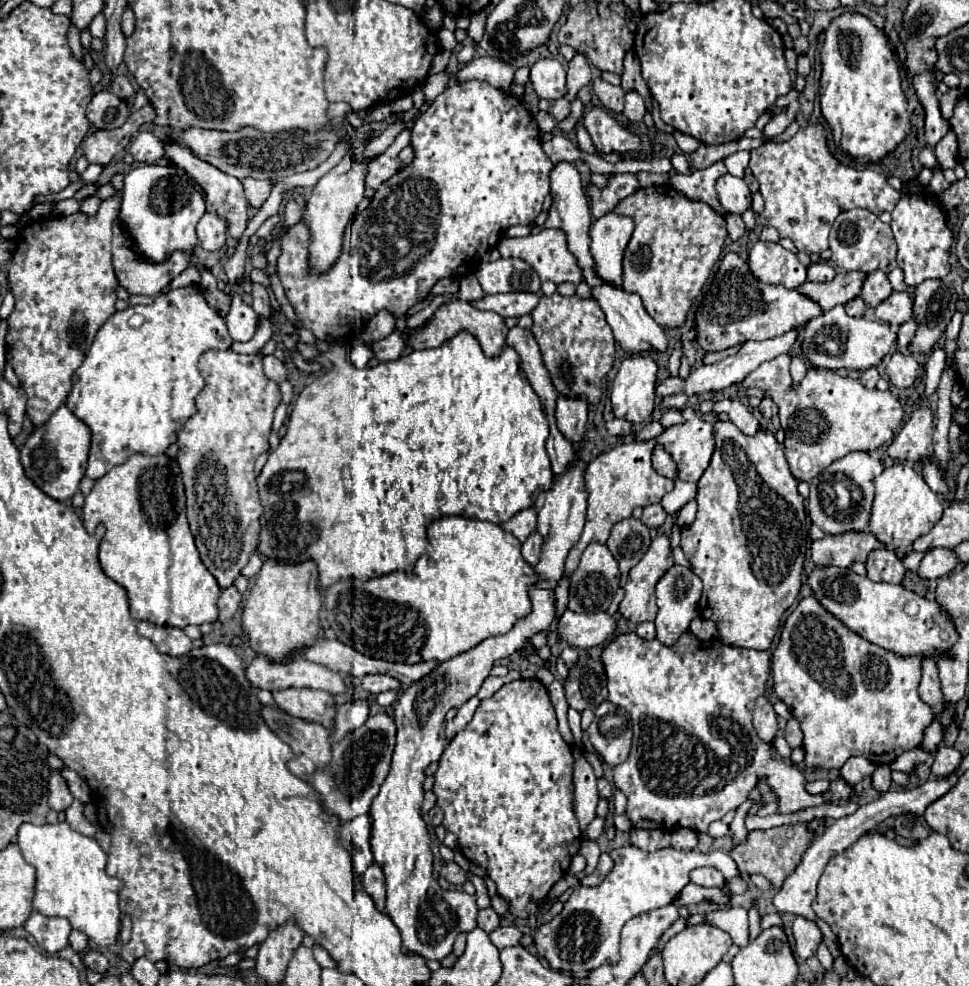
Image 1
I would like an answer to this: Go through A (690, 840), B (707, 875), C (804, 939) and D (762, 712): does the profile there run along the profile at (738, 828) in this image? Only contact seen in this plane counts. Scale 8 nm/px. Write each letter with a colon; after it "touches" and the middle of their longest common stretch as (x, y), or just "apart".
A: apart
B: apart
C: apart
D: apart

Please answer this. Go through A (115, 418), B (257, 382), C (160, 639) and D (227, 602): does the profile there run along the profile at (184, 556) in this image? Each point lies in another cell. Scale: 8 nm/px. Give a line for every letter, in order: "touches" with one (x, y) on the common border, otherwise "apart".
A: touches (126, 460)
B: touches (190, 529)
C: touches (160, 624)
D: touches (217, 606)

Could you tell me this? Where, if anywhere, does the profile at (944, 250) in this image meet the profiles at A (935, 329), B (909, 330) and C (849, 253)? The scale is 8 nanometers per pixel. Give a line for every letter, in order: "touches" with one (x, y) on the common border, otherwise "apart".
A: touches (928, 278)
B: apart
C: touches (895, 243)

